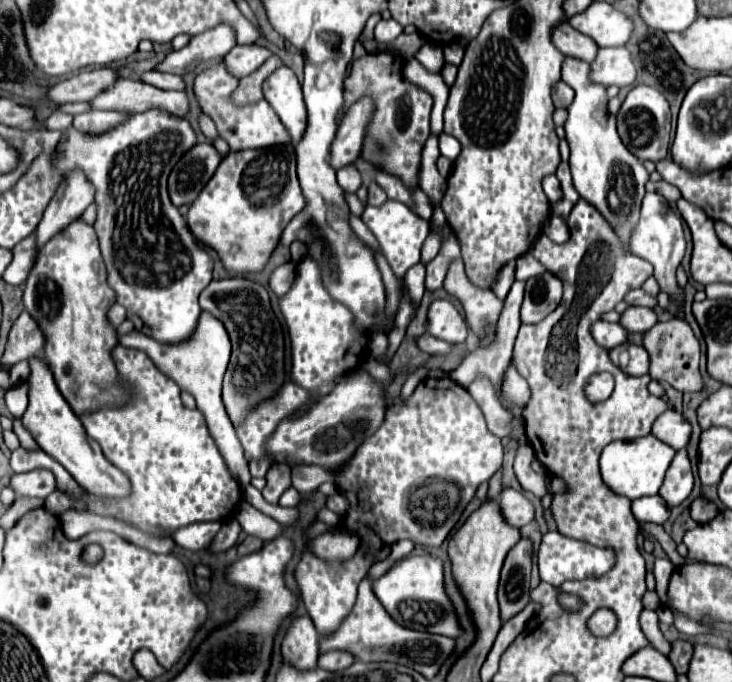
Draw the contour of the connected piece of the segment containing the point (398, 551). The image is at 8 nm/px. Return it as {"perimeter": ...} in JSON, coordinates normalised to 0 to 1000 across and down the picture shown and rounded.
{"perimeter":[[[546,792],[536,801],[536,821],[549,821],[552,815],[557,815],[566,806],[566,795],[563,792]]]}

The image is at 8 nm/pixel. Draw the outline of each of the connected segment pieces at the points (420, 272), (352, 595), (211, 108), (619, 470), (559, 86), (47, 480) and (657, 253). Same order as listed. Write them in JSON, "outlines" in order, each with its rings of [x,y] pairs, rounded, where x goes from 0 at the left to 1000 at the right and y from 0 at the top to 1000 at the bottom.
{"outlines":[[[[574,384],[574,387],[568,387],[563,396],[557,396],[557,399],[555,399],[555,405],[552,405],[555,419],[563,425],[560,440],[563,440],[566,455],[571,455],[574,440],[577,440],[579,425],[582,425],[582,419],[579,419],[579,408],[582,408],[582,387],[577,387],[577,384]]],[[[426,812],[413,815],[413,821],[407,824],[404,853],[410,859],[410,871],[413,871],[415,889],[421,894],[421,903],[426,894],[426,912],[434,921],[440,935],[454,933],[467,918],[467,912],[478,900],[478,894],[484,891],[489,856],[497,848],[497,842],[503,839],[505,827],[508,827],[505,815],[495,815],[495,812],[486,812],[481,821],[475,821],[470,827],[448,827]]],[[[306,88],[281,97],[265,117],[265,138],[268,138],[268,147],[276,158],[276,164],[292,176],[298,196],[314,211],[314,220],[325,223],[325,220],[336,220],[336,217],[361,217],[361,214],[393,208],[396,199],[393,199],[388,182],[380,176],[377,164],[369,158],[369,152],[363,147],[336,152],[336,155],[320,152],[317,135],[325,129],[325,123],[328,123],[328,117],[311,106]]],[[[885,636],[883,642],[869,642],[861,648],[833,648],[820,669],[820,692],[831,716],[836,716],[842,724],[850,724],[861,733],[899,724],[904,704],[910,698],[910,689],[915,686],[918,674],[923,669],[923,660],[913,651],[902,648],[896,639]]],[[[760,120],[754,129],[754,147],[760,158],[776,158],[784,147],[784,132],[773,120]]],[[[44,689],[33,695],[19,695],[14,701],[14,716],[25,727],[60,733],[77,716],[77,704],[74,704],[74,695],[66,689]]],[[[885,282],[877,293],[877,308],[874,308],[874,323],[861,346],[861,367],[863,372],[885,381],[893,390],[893,405],[902,416],[902,422],[907,428],[913,428],[915,437],[929,440],[926,428],[926,416],[923,416],[923,396],[934,378],[934,367],[937,367],[937,349],[934,349],[934,337],[932,337],[932,326],[929,320],[910,320],[913,317],[913,302],[907,296],[904,287],[899,287],[899,282]]]]}

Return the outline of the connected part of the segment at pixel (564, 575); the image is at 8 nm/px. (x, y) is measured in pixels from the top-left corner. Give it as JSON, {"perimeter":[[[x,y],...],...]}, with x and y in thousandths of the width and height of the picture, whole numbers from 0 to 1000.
{"perimeter":[[[746,780],[735,809],[738,850],[754,859],[765,859],[773,850],[801,850],[806,845],[825,845],[828,839],[833,839],[833,833],[839,833],[839,827],[842,827],[842,809],[836,804],[817,804],[803,795],[776,789],[765,780]]]}

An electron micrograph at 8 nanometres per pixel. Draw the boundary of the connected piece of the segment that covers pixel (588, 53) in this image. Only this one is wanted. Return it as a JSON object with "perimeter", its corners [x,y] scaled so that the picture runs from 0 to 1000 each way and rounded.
{"perimeter":[[[768,32],[762,41],[757,41],[754,56],[757,56],[757,67],[770,82],[779,82],[779,85],[787,85],[787,88],[798,88],[803,94],[809,94],[814,88],[817,65],[811,65],[811,59],[806,59],[798,50],[792,50],[790,44],[779,41],[776,32]]]}

